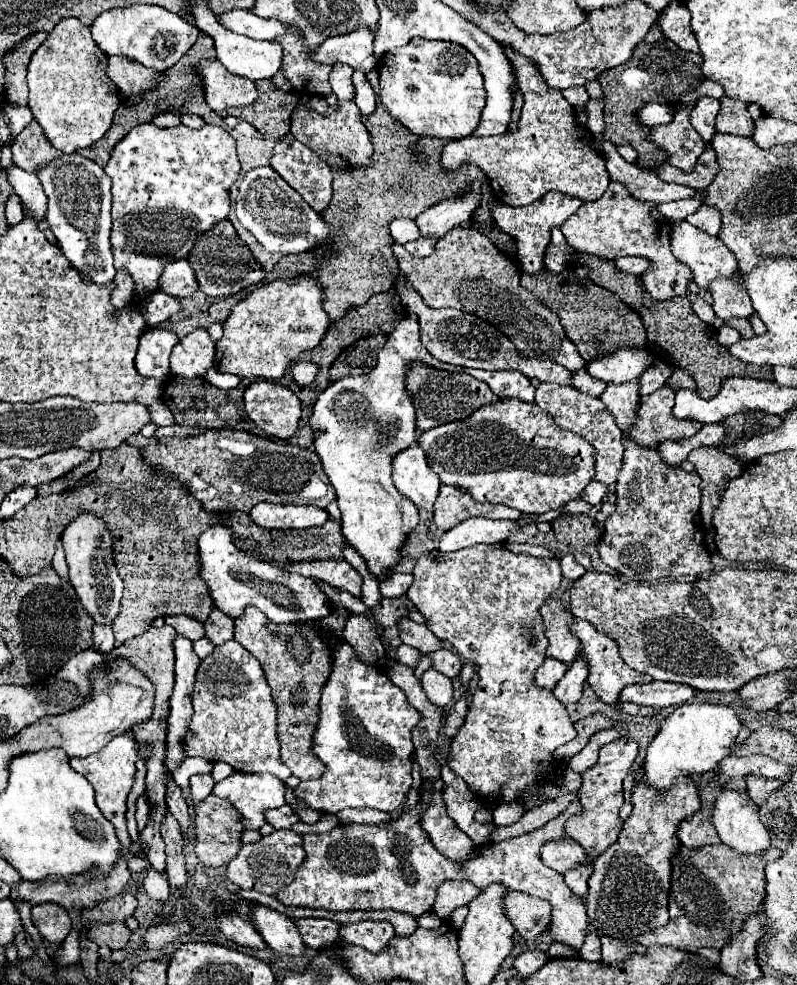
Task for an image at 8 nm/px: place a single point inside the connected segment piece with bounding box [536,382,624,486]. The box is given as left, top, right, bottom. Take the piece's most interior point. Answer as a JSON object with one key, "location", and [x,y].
{"location":[587,416]}

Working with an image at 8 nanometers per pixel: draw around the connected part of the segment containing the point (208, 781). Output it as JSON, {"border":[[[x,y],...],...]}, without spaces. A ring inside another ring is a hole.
{"border":[[[204,774],[204,776],[192,776],[190,778],[190,794],[194,800],[204,800],[212,788],[214,788],[214,778],[210,774]]]}

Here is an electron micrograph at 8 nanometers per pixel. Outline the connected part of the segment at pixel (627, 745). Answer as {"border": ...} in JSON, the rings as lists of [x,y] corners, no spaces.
{"border":[[[620,736],[618,740],[604,744],[598,754],[600,754],[598,762],[580,774],[582,786],[578,790],[578,796],[580,796],[580,802],[584,802],[584,814],[576,814],[576,818],[570,818],[566,826],[566,834],[578,840],[584,852],[592,856],[598,856],[608,846],[612,846],[622,830],[624,820],[618,816],[620,806],[624,804],[622,782],[630,772],[630,766],[634,764],[634,758],[638,754],[638,744],[628,736]]]}

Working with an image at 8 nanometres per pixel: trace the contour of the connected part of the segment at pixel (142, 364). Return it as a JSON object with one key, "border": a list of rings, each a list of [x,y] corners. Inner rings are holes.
{"border":[[[150,328],[140,336],[136,354],[136,370],[142,376],[164,380],[170,374],[170,350],[178,344],[178,334],[164,328]]]}

